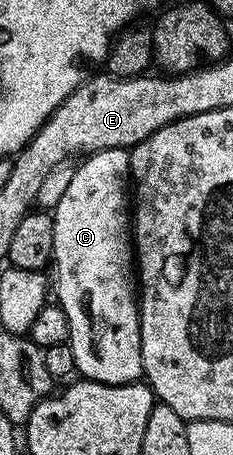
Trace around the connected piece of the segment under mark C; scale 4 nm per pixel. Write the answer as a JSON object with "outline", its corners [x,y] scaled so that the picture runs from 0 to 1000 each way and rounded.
{"outline":[[[468,325],[425,334],[382,336],[322,367],[309,400],[292,400],[292,418],[275,418],[275,435],[223,459],[232,477],[232,569],[227,596],[249,596],[245,666],[262,668],[275,690],[292,690],[300,719],[296,756],[309,778],[326,778],[326,818],[339,829],[408,835],[433,844],[571,844],[614,833],[609,780],[601,778],[601,708],[592,705],[597,653],[584,648],[584,556],[567,525],[567,440],[549,424],[562,420],[558,336],[532,325]]]}

